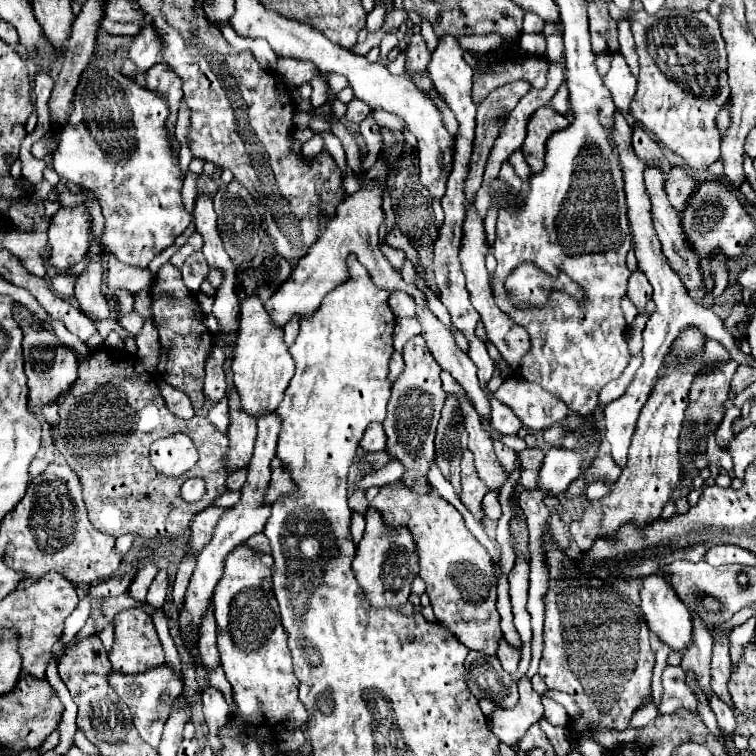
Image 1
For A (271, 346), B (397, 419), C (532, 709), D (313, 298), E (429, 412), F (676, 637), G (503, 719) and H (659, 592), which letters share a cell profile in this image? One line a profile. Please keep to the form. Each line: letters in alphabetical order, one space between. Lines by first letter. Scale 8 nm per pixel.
A
B E
C G
D
F H

